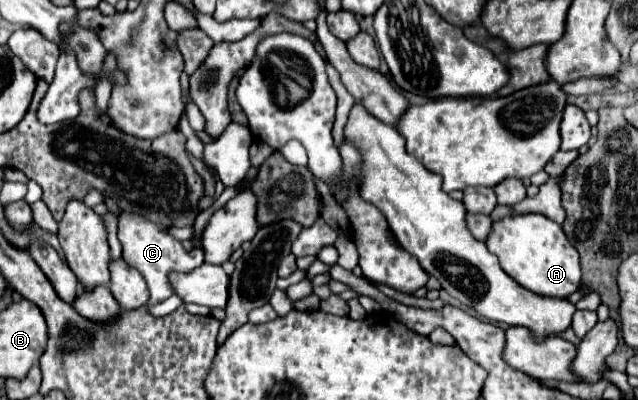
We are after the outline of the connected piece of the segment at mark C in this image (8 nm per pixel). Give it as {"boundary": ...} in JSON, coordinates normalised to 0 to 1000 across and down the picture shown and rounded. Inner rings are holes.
{"boundary":[[[202,530],[190,535],[190,545],[187,545],[187,605],[193,615],[193,650],[224,685],[224,695],[234,715],[234,735],[237,735],[234,760],[237,765],[262,750],[271,735],[268,715],[262,705],[265,680],[271,680],[271,675],[296,680],[296,675],[318,660],[318,625],[303,620],[293,630],[281,600],[259,585],[259,570],[252,560],[240,560],[218,535],[202,535]]]}

